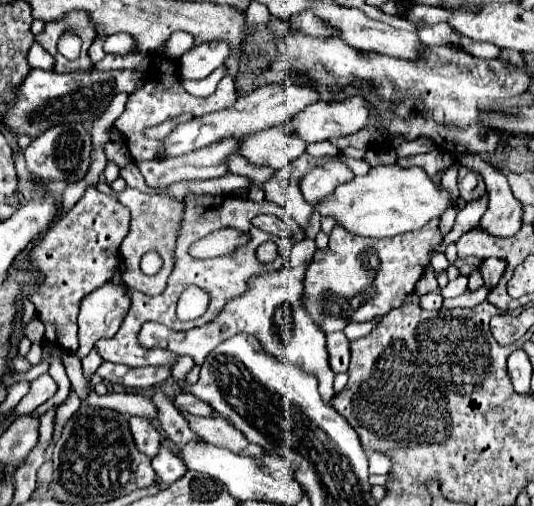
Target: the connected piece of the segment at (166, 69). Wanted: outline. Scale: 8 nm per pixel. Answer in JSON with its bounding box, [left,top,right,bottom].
[115,46,237,160]

